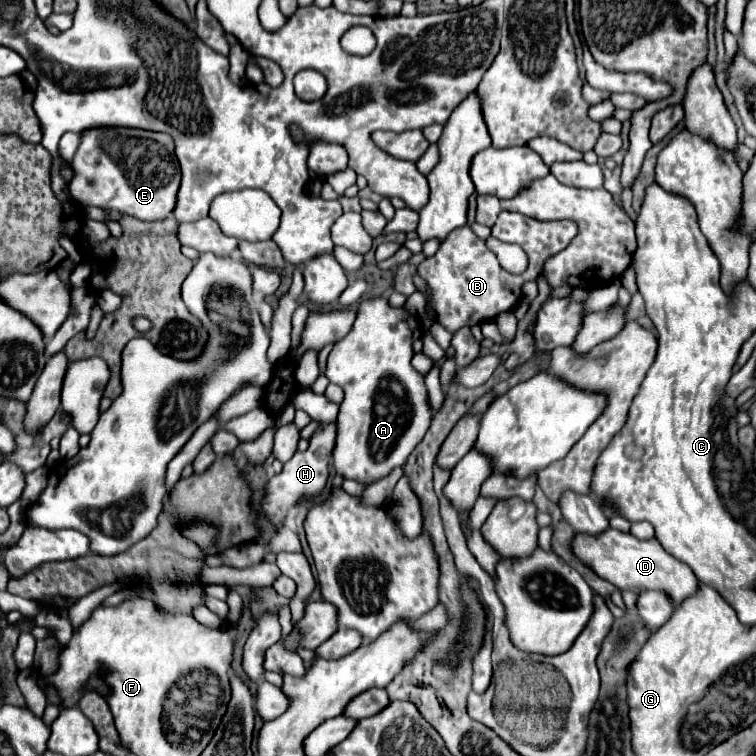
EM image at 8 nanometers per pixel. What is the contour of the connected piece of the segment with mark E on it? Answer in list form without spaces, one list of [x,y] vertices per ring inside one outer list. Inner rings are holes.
[[[98,126],[80,132],[80,146],[70,162],[72,180],[68,184],[70,194],[76,202],[84,206],[100,206],[110,210],[120,210],[124,214],[136,216],[140,220],[152,222],[162,220],[172,214],[176,206],[176,194],[180,188],[180,168],[174,156],[174,140],[162,132],[150,132],[140,128],[122,128],[122,126]]]

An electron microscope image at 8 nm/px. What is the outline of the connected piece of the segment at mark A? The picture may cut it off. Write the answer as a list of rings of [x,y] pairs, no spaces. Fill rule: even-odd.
[[[386,298],[364,300],[360,302],[360,310],[352,330],[328,354],[324,376],[344,390],[344,402],[340,404],[340,414],[336,420],[336,446],[332,450],[336,472],[344,478],[354,478],[358,482],[372,484],[374,480],[386,476],[392,468],[402,466],[406,462],[410,452],[430,428],[432,412],[428,406],[424,376],[418,374],[410,364],[414,356],[414,331],[422,331],[422,325],[418,324],[421,321],[418,319],[403,307],[392,308]]]

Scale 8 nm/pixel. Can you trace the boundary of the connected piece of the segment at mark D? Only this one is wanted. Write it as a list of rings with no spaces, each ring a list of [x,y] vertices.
[[[608,528],[600,536],[574,534],[574,538],[570,540],[570,548],[584,566],[594,570],[600,578],[608,580],[620,590],[632,590],[638,594],[646,590],[664,590],[672,596],[674,602],[682,602],[698,588],[694,572],[682,562],[678,562],[674,556],[670,556],[654,538],[640,542],[630,532],[624,534],[614,528]]]

